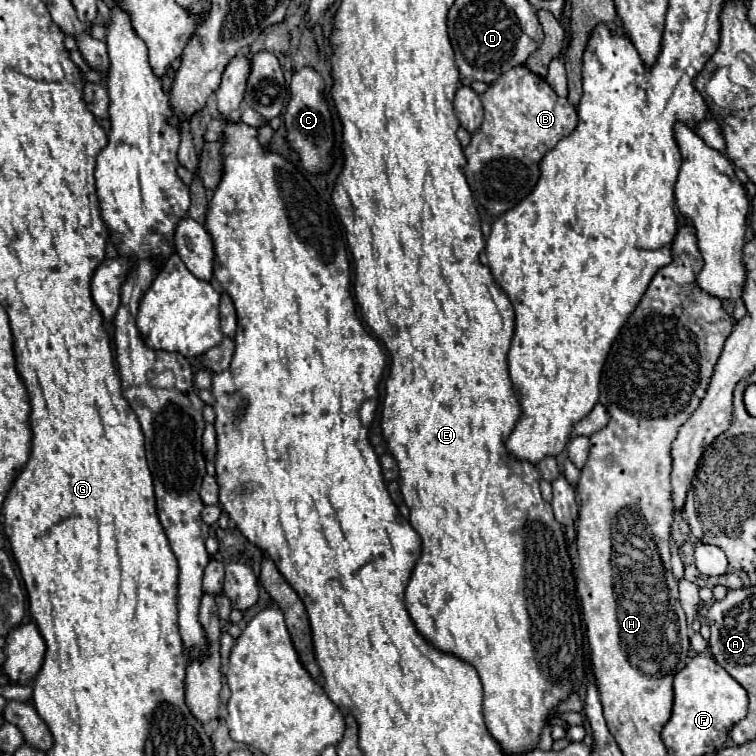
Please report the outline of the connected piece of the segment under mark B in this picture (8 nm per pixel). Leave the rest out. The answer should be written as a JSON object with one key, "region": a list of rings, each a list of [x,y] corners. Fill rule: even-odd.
{"region":[[[515,66],[513,70],[505,72],[499,80],[487,86],[487,90],[479,96],[483,102],[483,124],[477,134],[473,134],[471,144],[463,150],[467,164],[463,168],[467,182],[477,198],[477,202],[493,216],[503,214],[505,210],[513,208],[521,202],[537,184],[539,180],[539,160],[557,146],[561,138],[567,138],[577,126],[577,112],[569,104],[567,98],[555,94],[555,90],[547,84],[545,78],[533,74],[527,66]]]}

